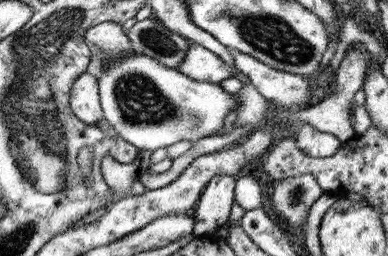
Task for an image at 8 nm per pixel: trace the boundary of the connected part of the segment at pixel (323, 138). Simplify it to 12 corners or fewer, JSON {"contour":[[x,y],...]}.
{"contour":[[305,123],[296,146],[308,157],[327,158],[341,142]]}

